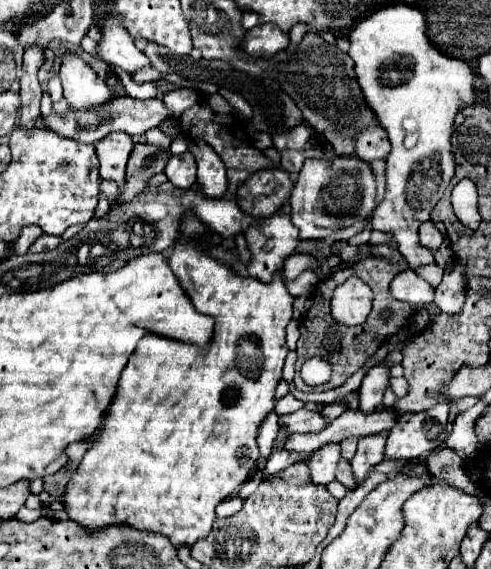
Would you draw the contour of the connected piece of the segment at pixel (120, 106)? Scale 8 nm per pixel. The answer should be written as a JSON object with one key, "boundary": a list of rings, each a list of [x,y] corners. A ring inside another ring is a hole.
{"boundary":[[[121,96],[115,98],[115,102],[109,102],[109,106],[105,106],[105,110],[97,110],[97,114],[77,114],[77,110],[71,110],[67,116],[59,116],[59,114],[51,114],[45,118],[47,128],[51,128],[53,132],[65,136],[65,138],[77,138],[85,144],[95,144],[101,138],[105,138],[109,132],[125,132],[125,134],[143,134],[149,128],[159,126],[163,120],[171,118],[173,112],[165,106],[165,102],[161,98],[149,98],[149,100],[135,100],[131,96]]]}

